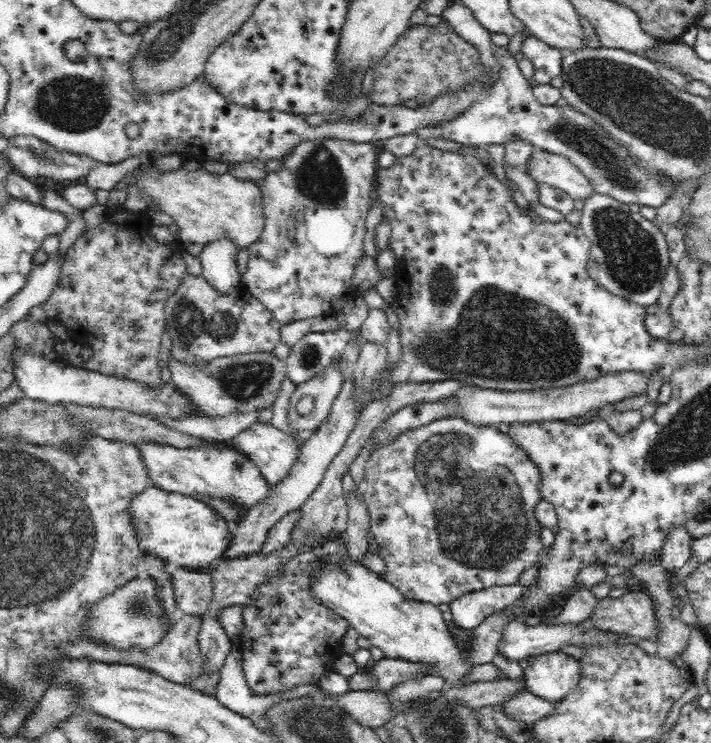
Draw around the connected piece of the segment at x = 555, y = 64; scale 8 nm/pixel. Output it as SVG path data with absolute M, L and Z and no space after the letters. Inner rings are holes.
M527 37L523 44L524 54L533 62L535 80L539 85L550 84L563 71L564 52L536 37Z

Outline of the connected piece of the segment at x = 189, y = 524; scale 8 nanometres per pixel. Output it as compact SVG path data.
M156 486L145 488L134 500L132 505L133 520L139 533L140 550L151 550L163 557L166 563L177 563L188 570L205 569L215 560L226 556L231 547L234 531L226 519L197 496L182 492L172 492Z

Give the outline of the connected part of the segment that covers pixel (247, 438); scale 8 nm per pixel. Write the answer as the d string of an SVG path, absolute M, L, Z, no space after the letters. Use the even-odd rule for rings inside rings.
M259 420L256 423L251 424L251 427L246 430L238 432L232 438L235 448L245 452L252 463L256 465L256 468L260 471L260 474L269 484L275 484L280 482L286 476L288 468L292 466L296 454L298 454L298 445L294 443L294 439L277 429L271 422L261 423Z

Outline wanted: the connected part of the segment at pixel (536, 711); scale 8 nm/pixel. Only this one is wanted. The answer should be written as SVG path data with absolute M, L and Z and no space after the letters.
M526 688L510 692L502 702L502 714L512 721L520 721L530 726L549 714L556 705L534 696Z

